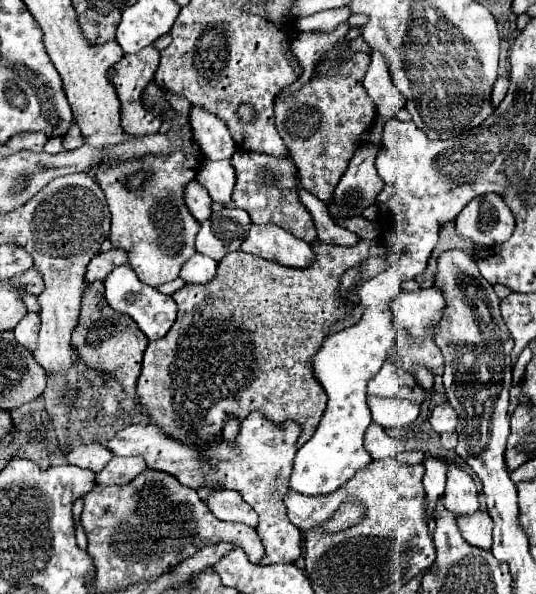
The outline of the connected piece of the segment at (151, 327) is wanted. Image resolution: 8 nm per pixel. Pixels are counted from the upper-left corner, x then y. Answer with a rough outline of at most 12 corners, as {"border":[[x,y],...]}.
{"border":[[129,265],[105,279],[105,299],[151,341],[177,317],[171,295],[137,279]]}

